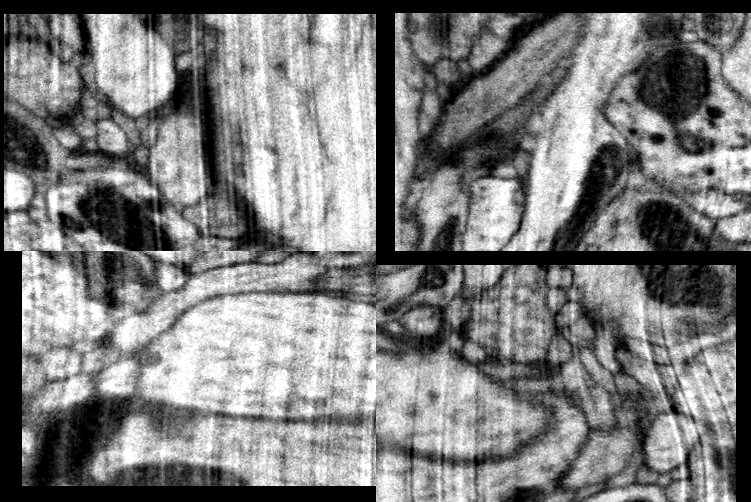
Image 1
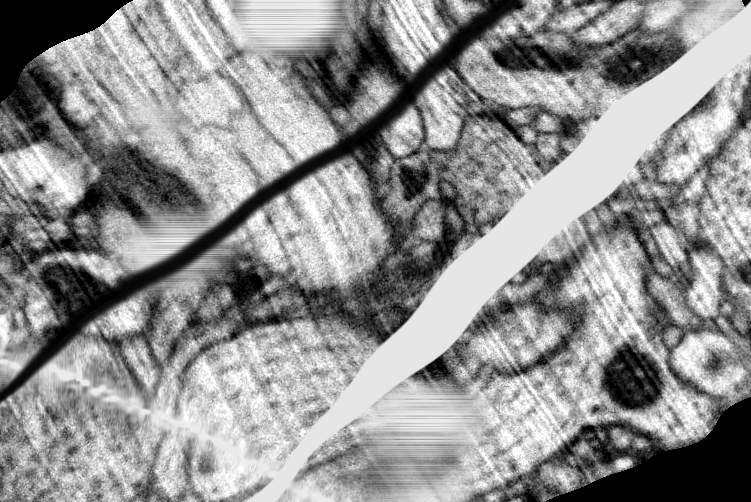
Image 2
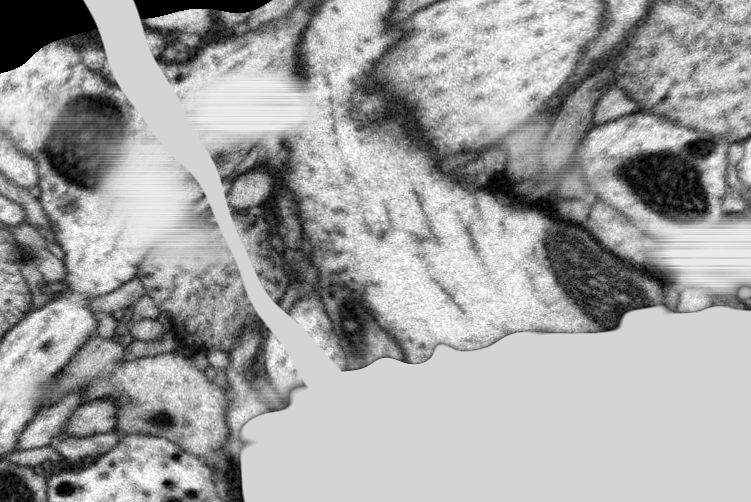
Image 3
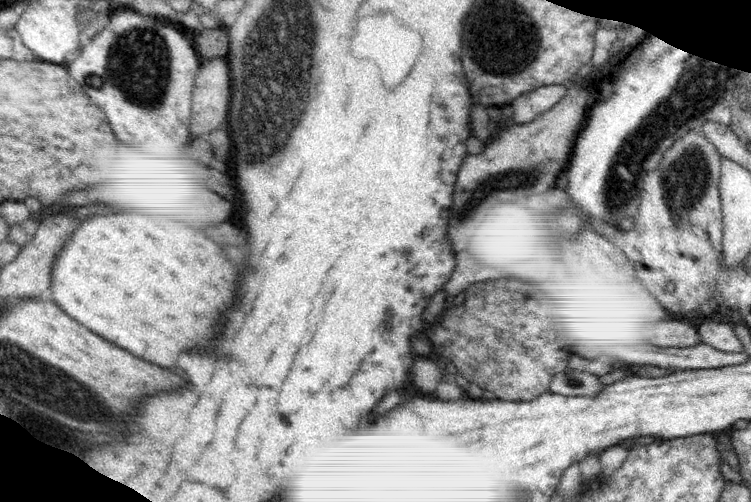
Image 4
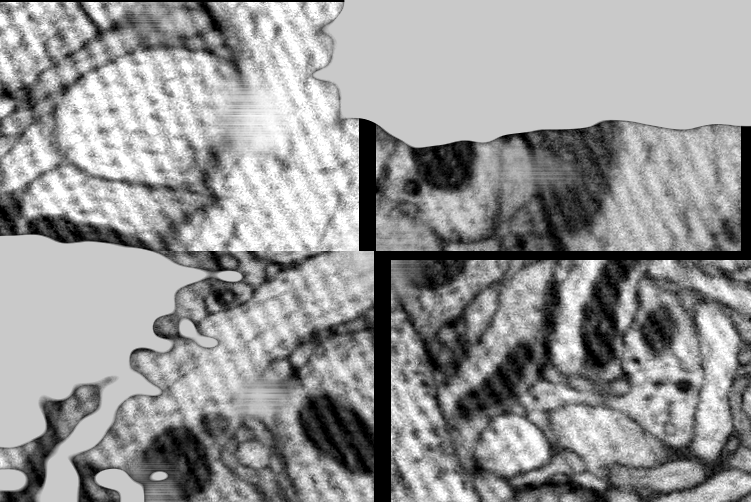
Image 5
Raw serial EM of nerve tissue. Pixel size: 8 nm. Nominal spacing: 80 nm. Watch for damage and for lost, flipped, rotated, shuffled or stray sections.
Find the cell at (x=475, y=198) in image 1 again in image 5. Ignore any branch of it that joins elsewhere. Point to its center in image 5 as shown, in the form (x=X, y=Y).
(x=512, y=445)

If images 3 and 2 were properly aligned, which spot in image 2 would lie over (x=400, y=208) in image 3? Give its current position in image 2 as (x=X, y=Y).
(x=335, y=259)

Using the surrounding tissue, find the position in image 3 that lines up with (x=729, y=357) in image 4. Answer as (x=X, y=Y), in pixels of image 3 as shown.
(x=43, y=436)

